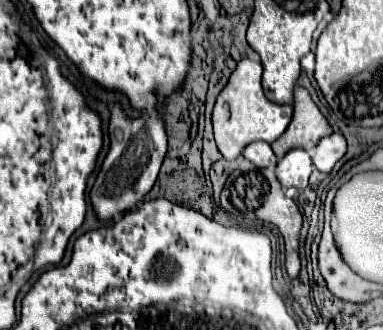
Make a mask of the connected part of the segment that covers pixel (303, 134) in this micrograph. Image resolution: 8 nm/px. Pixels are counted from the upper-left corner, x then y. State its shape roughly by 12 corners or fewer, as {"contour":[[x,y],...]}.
{"contour":[[295,87],[293,119],[271,145],[277,159],[313,149],[333,129],[305,87]]}

